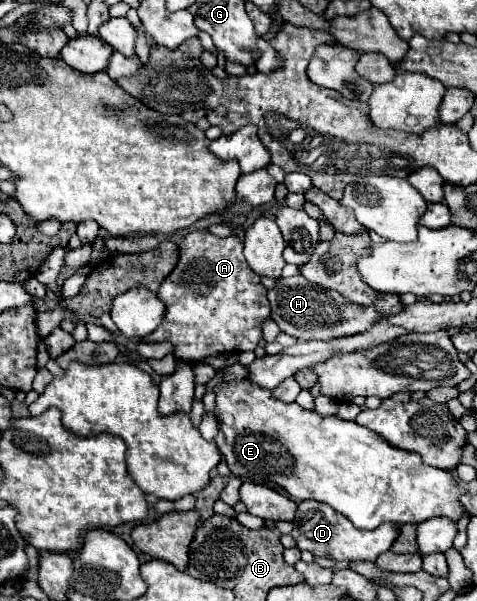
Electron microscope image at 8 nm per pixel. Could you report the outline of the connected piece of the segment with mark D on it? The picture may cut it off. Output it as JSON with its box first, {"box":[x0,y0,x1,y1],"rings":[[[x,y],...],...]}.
{"box":[291,502,397,562],"rings":[[[301,502],[295,512],[293,520],[293,532],[291,536],[297,542],[297,548],[309,550],[313,556],[329,556],[333,560],[363,560],[363,562],[375,562],[379,554],[387,552],[397,538],[397,526],[395,524],[381,524],[375,530],[359,530],[353,528],[353,524],[341,516],[339,512],[333,512],[329,504],[321,502]]]}

